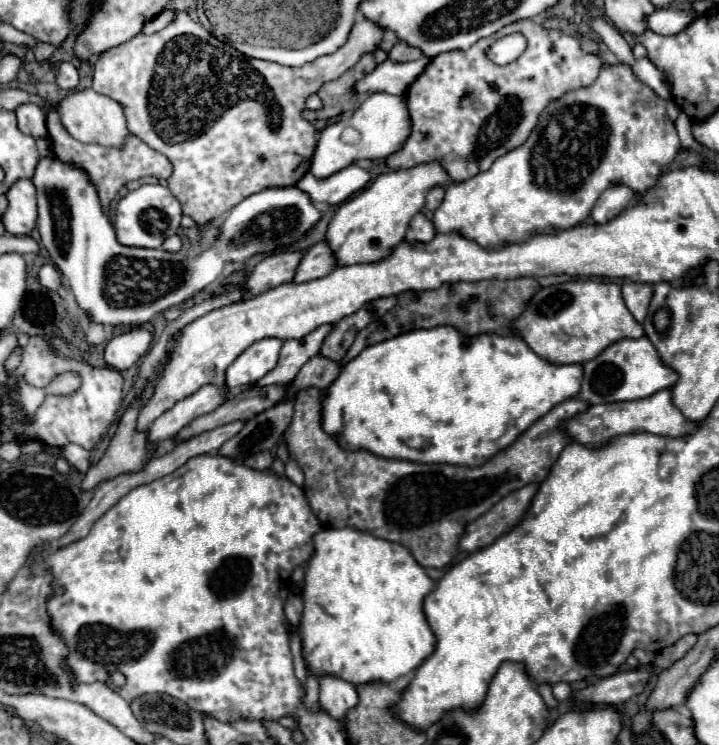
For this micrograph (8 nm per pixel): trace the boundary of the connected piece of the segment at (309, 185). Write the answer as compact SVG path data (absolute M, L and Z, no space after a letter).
M344 168L328 178L314 178L312 172L306 172L302 180L296 184L302 192L306 192L312 202L324 204L342 204L354 192L360 192L370 180L368 170L364 168Z

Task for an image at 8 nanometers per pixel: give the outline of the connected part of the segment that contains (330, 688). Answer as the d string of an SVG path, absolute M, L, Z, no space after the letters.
M320 676L320 706L334 718L344 720L348 708L354 708L358 700L356 688L338 676Z

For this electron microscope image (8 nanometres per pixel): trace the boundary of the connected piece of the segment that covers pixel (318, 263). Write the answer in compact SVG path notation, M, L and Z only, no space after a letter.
M326 240L314 244L304 260L300 262L298 270L296 270L296 276L294 276L294 282L308 282L308 280L316 280L316 278L322 278L326 274L330 274L334 268L336 268L336 258L334 258L334 252L332 248L328 246Z

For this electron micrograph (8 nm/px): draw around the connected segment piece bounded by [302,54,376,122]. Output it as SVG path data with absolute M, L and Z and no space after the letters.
M374 54L362 56L358 60L358 64L354 64L348 72L344 72L340 78L336 78L332 82L326 82L318 90L318 96L322 98L322 108L320 110L304 108L302 118L308 122L314 122L314 120L328 120L328 118L350 112L358 102L356 92L354 92L354 84L360 78L364 78L366 74L370 74L374 68L376 68Z

